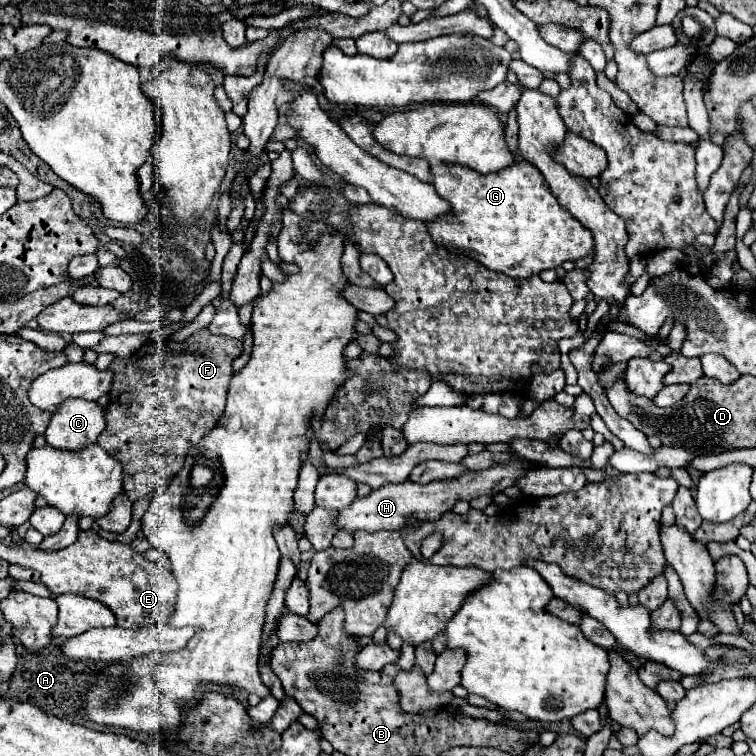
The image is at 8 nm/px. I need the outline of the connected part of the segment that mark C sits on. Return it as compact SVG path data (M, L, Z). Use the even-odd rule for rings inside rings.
M66 398L50 418L44 432L46 442L60 450L80 450L96 442L104 430L104 408L96 402L84 402L82 398Z

